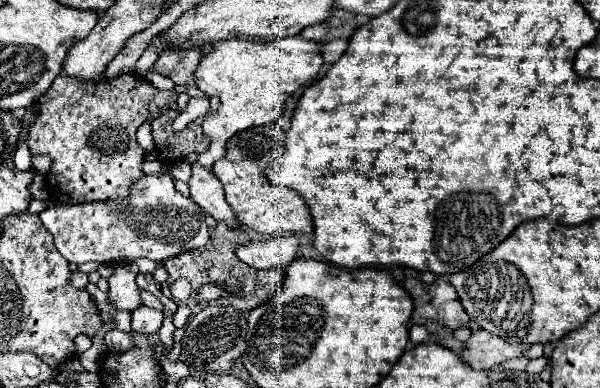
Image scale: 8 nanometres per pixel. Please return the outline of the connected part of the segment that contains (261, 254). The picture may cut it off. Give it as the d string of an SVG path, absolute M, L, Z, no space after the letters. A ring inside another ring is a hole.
M274 236L266 242L250 242L236 250L236 256L258 270L270 268L288 268L298 254L296 236Z

